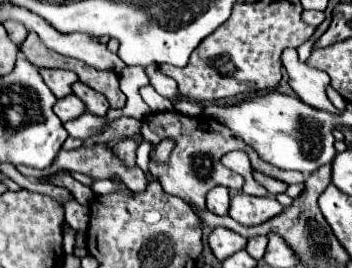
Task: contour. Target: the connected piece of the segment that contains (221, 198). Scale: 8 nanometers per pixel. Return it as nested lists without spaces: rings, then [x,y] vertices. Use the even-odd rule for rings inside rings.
[[[213,187],[207,193],[207,209],[215,215],[227,215],[231,203],[231,193],[227,187]]]

